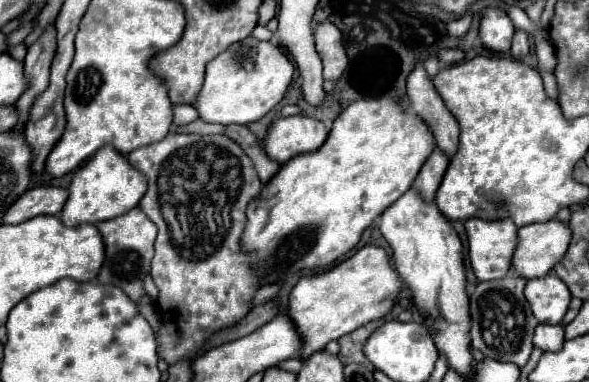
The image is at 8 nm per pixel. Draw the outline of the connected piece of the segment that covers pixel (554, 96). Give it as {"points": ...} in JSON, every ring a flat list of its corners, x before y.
{"points":[[543,72,541,76,543,76,543,82,545,82,545,92,547,92,547,96,549,96,551,100,559,102,559,88,557,88,555,76,553,76,553,74,547,74,547,72]]}

